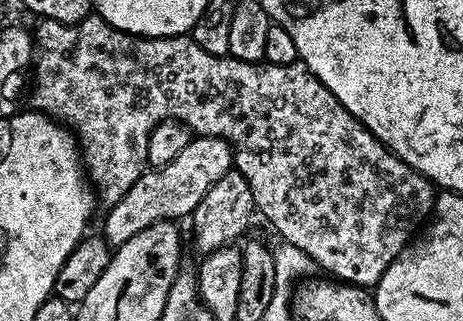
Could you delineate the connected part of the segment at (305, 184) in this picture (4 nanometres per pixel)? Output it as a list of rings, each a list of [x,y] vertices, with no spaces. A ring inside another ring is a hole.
[[[88,16],[88,17],[85,17],[85,18],[82,18],[82,20],[81,20],[81,21],[80,21],[80,22],[78,22],[78,23],[77,23],[77,24],[61,24],[61,23],[60,23],[60,22],[58,22],[58,21],[57,21],[57,20],[49,20],[49,19],[48,19],[48,18],[45,18],[45,19],[42,19],[42,21],[40,21],[40,22],[39,22],[39,23],[38,23],[38,24],[39,24],[39,25],[40,25],[40,26],[39,26],[39,27],[37,27],[37,28],[36,28],[36,27],[34,27],[34,30],[33,30],[33,37],[34,37],[34,39],[35,39],[35,56],[34,56],[34,59],[33,59],[33,81],[32,81],[32,82],[31,82],[31,83],[30,83],[30,86],[29,86],[29,94],[30,94],[30,90],[31,90],[31,106],[30,106],[30,109],[31,109],[31,110],[32,110],[32,111],[35,111],[35,112],[38,112],[38,113],[41,113],[41,114],[46,114],[46,115],[47,115],[47,117],[49,117],[49,118],[54,118],[54,119],[55,119],[55,121],[56,121],[56,122],[58,122],[58,123],[60,123],[60,124],[62,124],[62,125],[64,125],[64,126],[66,126],[66,127],[67,127],[67,129],[68,129],[68,130],[70,130],[70,131],[71,131],[71,133],[72,133],[72,134],[74,134],[74,135],[75,135],[75,137],[76,137],[76,139],[77,139],[77,142],[78,142],[78,145],[79,145],[79,146],[80,146],[80,147],[81,147],[81,165],[82,165],[82,167],[83,167],[83,169],[84,169],[84,171],[85,171],[85,174],[86,174],[86,177],[87,177],[87,178],[88,178],[88,179],[90,179],[90,181],[91,181],[91,182],[92,182],[92,183],[93,183],[93,190],[94,190],[94,193],[95,193],[95,194],[96,194],[96,195],[97,195],[97,198],[98,198],[98,194],[97,194],[97,193],[99,193],[99,198],[100,198],[100,200],[101,200],[101,201],[103,201],[103,202],[104,202],[104,207],[107,207],[107,208],[109,208],[109,207],[111,207],[111,206],[112,206],[112,205],[113,205],[113,204],[117,204],[117,200],[121,200],[121,196],[125,196],[125,192],[129,192],[129,188],[133,188],[133,184],[137,184],[137,180],[138,180],[138,179],[139,179],[139,177],[141,177],[141,175],[143,175],[143,171],[144,171],[144,170],[146,170],[146,169],[148,169],[148,165],[147,165],[147,149],[148,149],[148,148],[149,148],[149,136],[150,136],[150,135],[151,135],[151,133],[152,133],[152,132],[153,132],[153,128],[154,128],[154,127],[155,127],[155,126],[158,126],[158,125],[159,125],[159,123],[161,123],[161,122],[170,122],[170,121],[172,121],[172,122],[181,122],[181,123],[183,123],[183,125],[184,125],[184,126],[186,126],[186,127],[187,127],[187,129],[188,129],[188,130],[190,130],[190,131],[191,131],[191,133],[192,133],[192,135],[195,135],[195,136],[198,136],[198,137],[200,137],[200,138],[204,138],[204,137],[205,137],[205,136],[213,136],[213,137],[214,137],[214,138],[223,138],[223,139],[225,139],[225,141],[227,141],[227,142],[229,142],[229,143],[231,143],[231,145],[232,145],[232,147],[233,147],[233,166],[234,166],[234,169],[237,169],[237,170],[239,170],[239,171],[240,171],[240,172],[241,172],[241,176],[245,176],[245,180],[249,180],[249,189],[251,189],[251,190],[252,190],[252,191],[253,191],[253,200],[254,200],[254,201],[255,201],[255,209],[256,209],[256,211],[258,211],[258,213],[259,213],[259,214],[260,214],[260,215],[262,215],[262,214],[264,214],[264,216],[265,216],[265,217],[267,217],[267,222],[268,222],[268,224],[269,224],[269,225],[271,225],[271,226],[272,226],[272,228],[273,228],[273,229],[275,229],[275,230],[276,230],[276,232],[277,232],[277,233],[279,233],[279,234],[280,234],[280,235],[279,235],[279,236],[278,236],[278,237],[279,237],[279,238],[280,238],[280,239],[282,239],[282,241],[284,241],[284,242],[288,242],[288,243],[289,243],[289,244],[293,244],[293,245],[294,245],[294,246],[296,246],[296,247],[297,247],[297,248],[301,248],[301,252],[305,252],[305,253],[306,253],[306,254],[308,254],[308,256],[310,256],[310,257],[311,257],[311,260],[312,260],[312,263],[314,263],[314,265],[315,265],[315,266],[316,266],[316,267],[318,267],[318,266],[320,266],[320,268],[321,268],[321,269],[323,269],[323,270],[328,270],[328,272],[329,272],[329,273],[331,273],[331,274],[328,274],[328,275],[330,275],[330,277],[331,277],[331,278],[332,278],[332,279],[335,279],[335,280],[338,280],[338,281],[340,281],[340,282],[342,282],[342,283],[344,283],[344,284],[346,284],[346,285],[348,285],[348,286],[361,286],[361,287],[364,287],[364,288],[373,288],[373,287],[374,287],[374,286],[376,286],[376,284],[377,284],[377,283],[378,283],[378,282],[379,282],[379,281],[380,281],[380,280],[381,280],[381,276],[382,276],[382,275],[383,275],[383,273],[384,273],[384,272],[385,272],[385,268],[389,268],[389,264],[393,264],[393,260],[394,260],[394,259],[395,259],[395,257],[397,257],[397,255],[399,255],[399,254],[400,254],[400,252],[401,252],[401,251],[402,251],[402,250],[404,250],[404,249],[405,249],[405,247],[407,247],[407,244],[408,244],[408,242],[410,242],[410,241],[412,241],[412,238],[413,238],[413,235],[414,235],[414,234],[415,234],[415,233],[416,233],[416,230],[415,230],[415,226],[419,226],[419,225],[420,225],[420,226],[419,226],[419,227],[422,227],[422,226],[423,226],[423,225],[424,225],[424,222],[425,222],[425,219],[426,219],[426,218],[427,218],[427,217],[428,217],[428,215],[430,215],[430,214],[431,214],[431,213],[432,213],[432,211],[434,211],[434,209],[435,209],[435,195],[436,195],[436,193],[437,193],[437,190],[436,190],[436,187],[434,187],[434,186],[432,186],[432,185],[431,185],[431,182],[430,182],[430,181],[429,181],[429,180],[428,180],[428,178],[426,178],[426,177],[425,177],[425,176],[421,176],[421,175],[420,175],[420,174],[419,174],[419,173],[418,173],[418,172],[416,172],[416,171],[415,171],[415,170],[414,170],[414,169],[413,169],[413,168],[409,168],[409,164],[405,164],[405,163],[404,163],[404,162],[403,162],[403,161],[401,161],[401,160],[400,160],[400,158],[398,158],[398,157],[397,157],[397,156],[396,156],[396,155],[395,155],[395,153],[394,153],[394,152],[392,152],[392,151],[391,151],[391,149],[389,149],[389,147],[388,147],[388,146],[386,146],[386,145],[385,145],[385,144],[381,144],[381,140],[377,140],[377,136],[373,136],[373,132],[369,132],[369,128],[365,128],[365,124],[361,124],[361,123],[360,123],[360,122],[359,122],[359,121],[357,121],[357,120],[356,120],[356,119],[355,119],[355,118],[354,118],[354,117],[353,117],[353,115],[351,115],[351,113],[349,113],[349,112],[348,112],[348,110],[346,110],[346,109],[345,109],[345,107],[344,107],[344,106],[343,106],[343,105],[342,105],[342,104],[341,104],[341,100],[337,100],[337,96],[333,96],[333,92],[329,92],[329,88],[325,88],[325,84],[321,84],[321,80],[317,80],[317,76],[313,76],[313,72],[312,72],[312,71],[311,71],[311,69],[309,69],[309,68],[308,68],[308,66],[306,66],[306,64],[304,64],[304,62],[300,62],[300,61],[298,61],[298,60],[296,60],[296,61],[295,61],[295,62],[294,62],[294,63],[293,63],[293,64],[285,64],[285,65],[284,65],[284,66],[273,66],[273,65],[270,65],[270,64],[264,64],[264,63],[263,63],[263,62],[242,62],[242,61],[241,61],[241,60],[237,60],[237,59],[236,59],[236,58],[232,58],[232,57],[230,57],[230,56],[213,56],[213,55],[212,55],[212,54],[210,54],[210,53],[209,53],[209,52],[205,52],[205,48],[201,48],[201,47],[200,47],[200,46],[198,46],[198,45],[197,45],[197,43],[196,43],[196,42],[195,42],[195,41],[194,41],[194,40],[192,40],[192,38],[191,38],[191,37],[190,37],[190,36],[176,36],[176,37],[174,37],[174,38],[144,38],[144,37],[142,37],[142,36],[140,36],[140,35],[138,35],[138,34],[127,34],[127,33],[125,33],[125,32],[124,32],[124,31],[123,31],[123,30],[118,30],[118,29],[117,29],[117,28],[116,28],[116,27],[115,27],[115,26],[110,26],[110,25],[109,25],[109,23],[108,23],[108,22],[106,22],[106,21],[105,21],[105,20],[104,20],[104,18],[101,18],[101,17],[98,17],[98,16]]]

